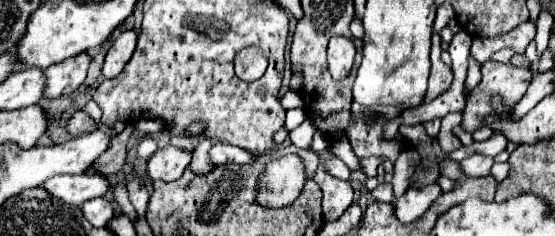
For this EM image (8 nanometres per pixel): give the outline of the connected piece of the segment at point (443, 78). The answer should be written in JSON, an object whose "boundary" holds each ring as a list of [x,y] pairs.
{"boundary":[[[433,34],[433,48],[431,48],[431,76],[429,76],[429,90],[425,96],[425,102],[431,102],[437,98],[441,92],[449,88],[449,74],[451,68],[441,62],[441,38],[439,34]]]}

